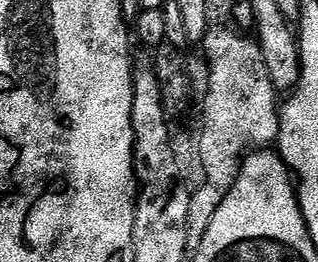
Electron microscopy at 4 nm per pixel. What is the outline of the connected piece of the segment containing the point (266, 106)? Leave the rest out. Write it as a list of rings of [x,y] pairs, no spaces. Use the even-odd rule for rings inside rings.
[[[227,27],[220,28],[219,37],[223,42],[220,45],[211,45],[207,49],[207,69],[211,74],[207,77],[207,94],[203,97],[203,130],[199,133],[199,161],[203,164],[203,186],[198,190],[197,188],[191,194],[191,202],[189,203],[189,219],[187,220],[187,243],[188,246],[198,246],[199,240],[205,235],[205,231],[209,227],[209,223],[213,219],[213,215],[217,215],[217,207],[221,207],[221,203],[225,199],[225,195],[233,187],[233,183],[237,179],[239,174],[239,166],[243,163],[243,158],[248,153],[258,150],[260,147],[270,146],[272,143],[279,140],[279,110],[280,106],[275,105],[275,97],[277,97],[277,90],[273,87],[273,83],[269,79],[269,75],[266,73],[265,59],[261,55],[258,44],[254,40],[243,41],[239,45],[239,41],[235,38],[236,30],[234,28],[225,29]]]

